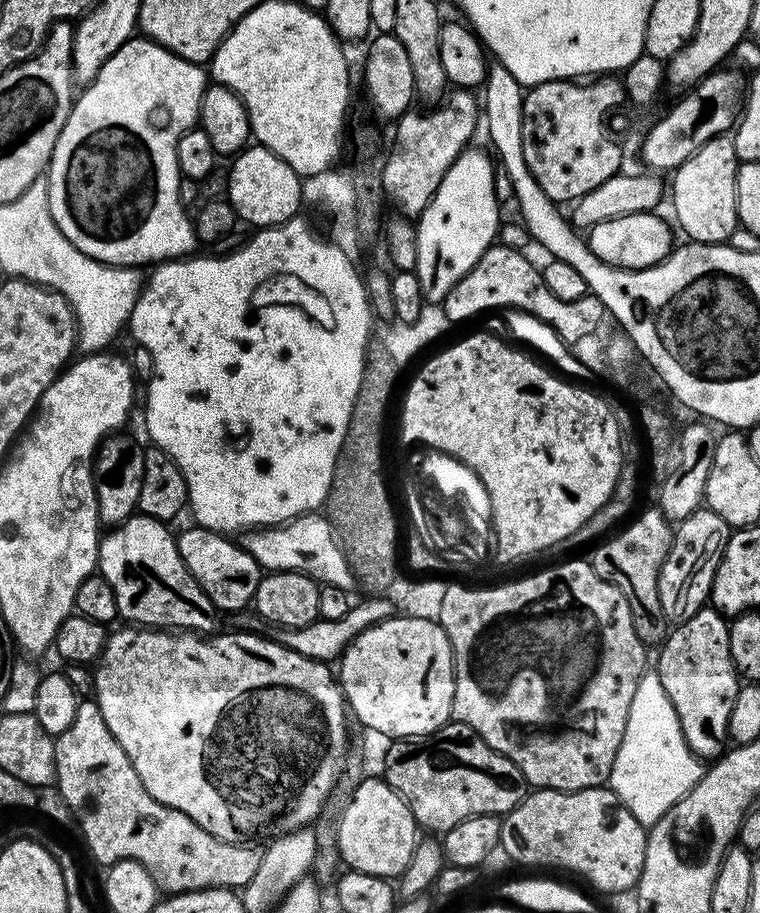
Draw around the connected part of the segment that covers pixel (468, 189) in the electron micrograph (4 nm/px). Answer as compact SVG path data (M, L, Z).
M476 146L469 147L446 170L446 178L438 186L434 198L426 206L426 210L415 221L416 259L415 274L420 279L422 294L429 305L439 305L450 294L455 286L468 271L482 258L487 248L491 248L497 239L496 231L500 228L500 208L496 205L496 176L492 173L492 164L484 152L479 152Z

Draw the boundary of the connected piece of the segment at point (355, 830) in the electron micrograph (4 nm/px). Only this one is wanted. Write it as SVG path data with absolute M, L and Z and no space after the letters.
M365 778L354 792L346 812L338 821L337 850L339 859L354 872L399 878L408 869L418 843L418 825L408 804L383 778Z

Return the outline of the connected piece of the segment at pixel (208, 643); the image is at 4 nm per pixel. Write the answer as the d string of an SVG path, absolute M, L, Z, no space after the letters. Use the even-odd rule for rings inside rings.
M120 626L117 632L113 631L107 642L104 643L104 649L100 652L99 660L94 664L94 699L96 705L102 710L102 718L106 722L106 726L110 730L110 734L114 734L114 738L118 742L118 746L122 746L122 750L126 750L126 758L130 758L130 762L134 766L134 770L138 774L138 778L142 782L142 786L146 786L146 790L150 794L150 798L154 798L158 802L162 802L166 806L170 806L174 810L178 810L182 814L186 814L186 818L190 818L202 828L206 830L206 834L212 834L214 838L225 840L231 844L239 844L241 842L255 841L255 836L259 832L278 832L277 834L285 834L293 832L304 825L311 825L316 816L322 810L323 803L326 802L327 795L335 783L338 782L338 776L343 768L343 758L347 752L349 742L349 727L344 726L344 712L346 716L346 701L340 690L340 685L328 673L329 665L319 660L311 660L302 654L298 654L294 650L285 648L283 644L275 639L267 640L264 636L255 636L252 632L224 632L219 634L200 635L187 630L157 630L155 628L145 628L143 626Z

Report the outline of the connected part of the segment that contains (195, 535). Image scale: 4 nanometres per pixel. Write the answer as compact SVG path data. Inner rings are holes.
M191 527L176 536L176 545L178 554L182 554L182 562L186 562L186 570L190 570L194 582L202 586L210 602L221 613L240 612L247 604L249 607L255 601L260 585L260 563L239 543L231 544L227 535L211 532L209 528Z

